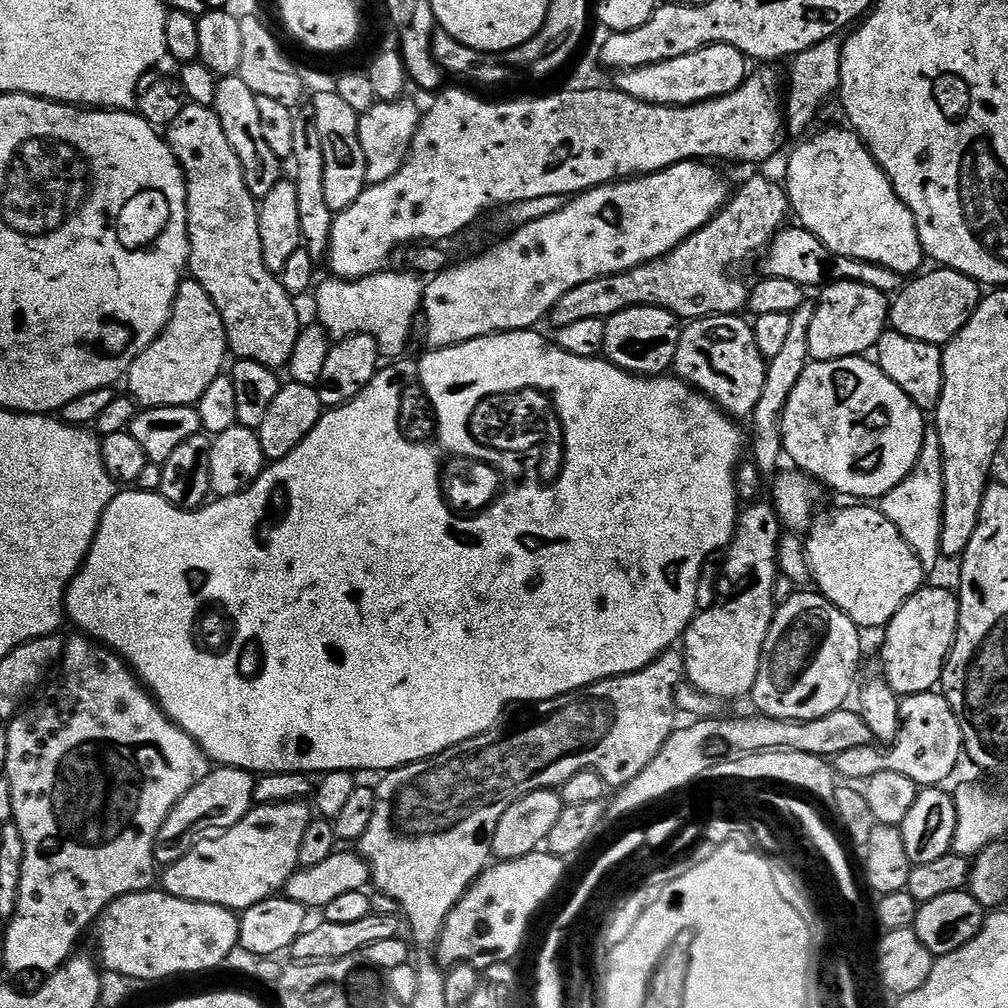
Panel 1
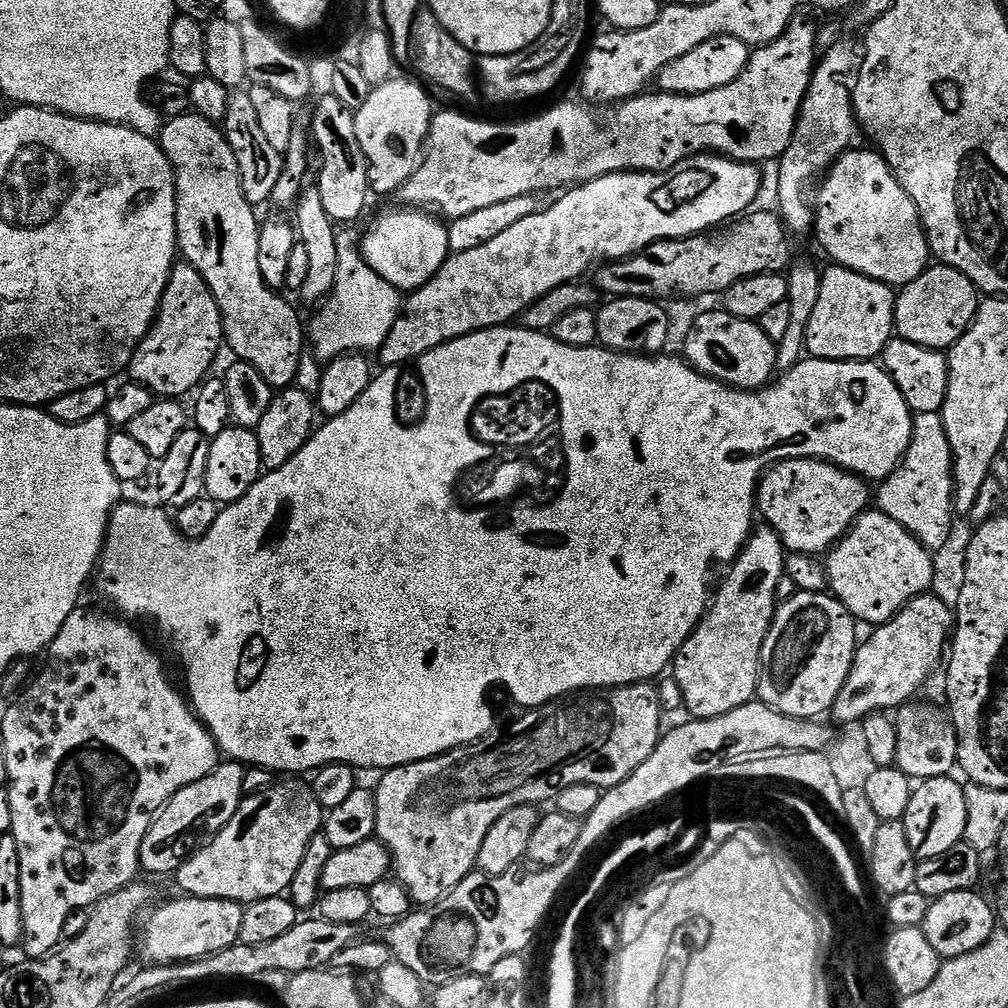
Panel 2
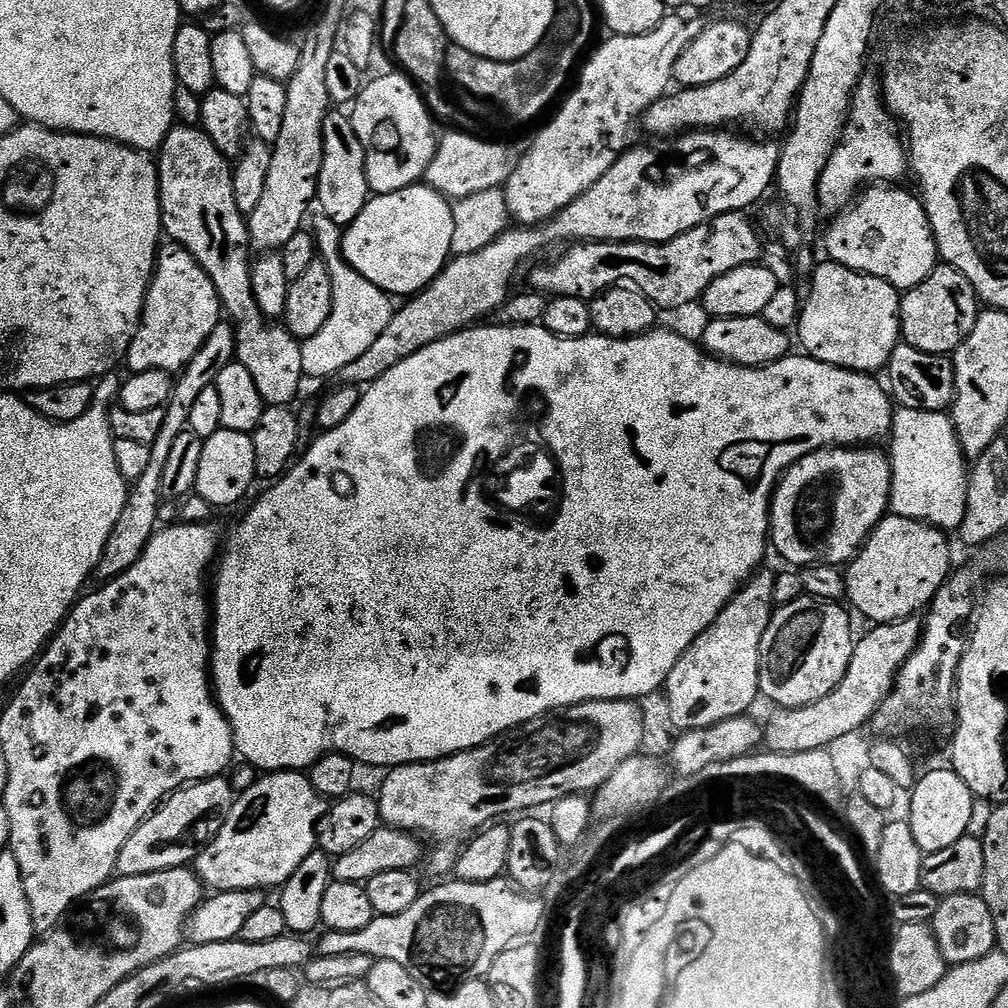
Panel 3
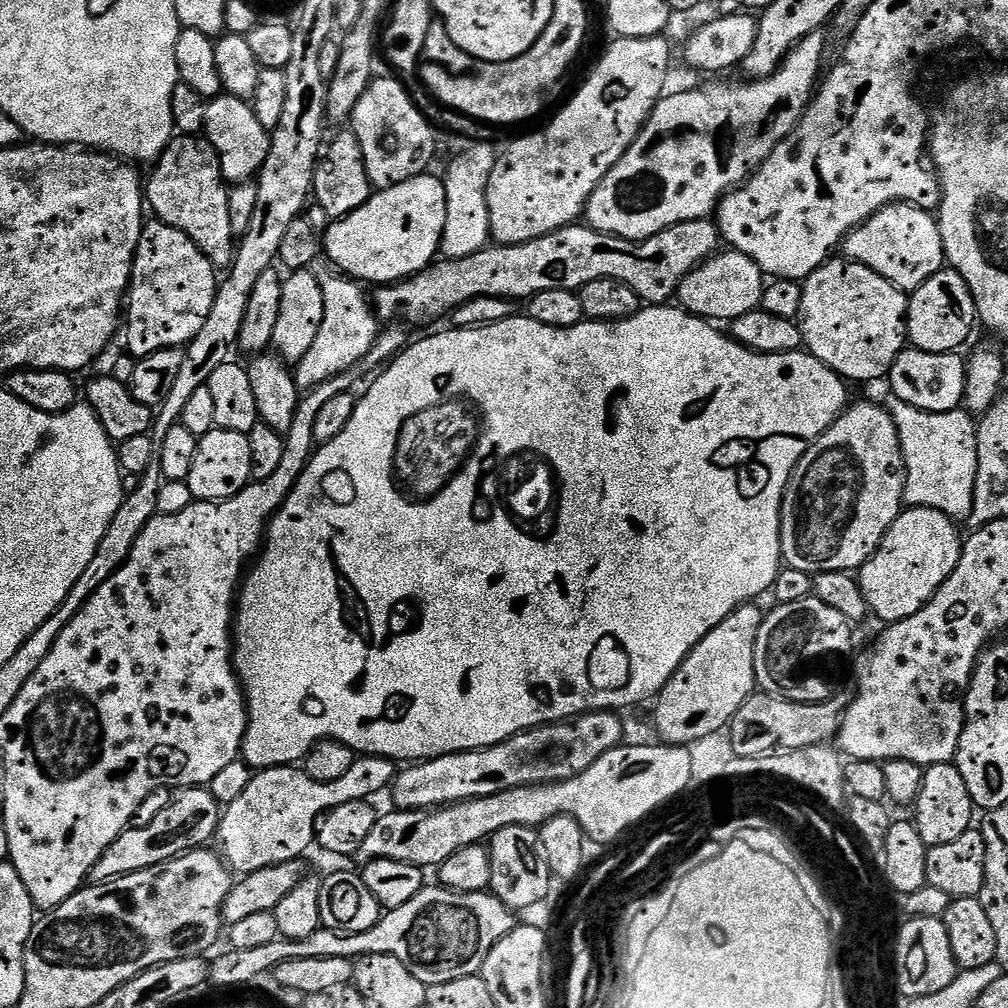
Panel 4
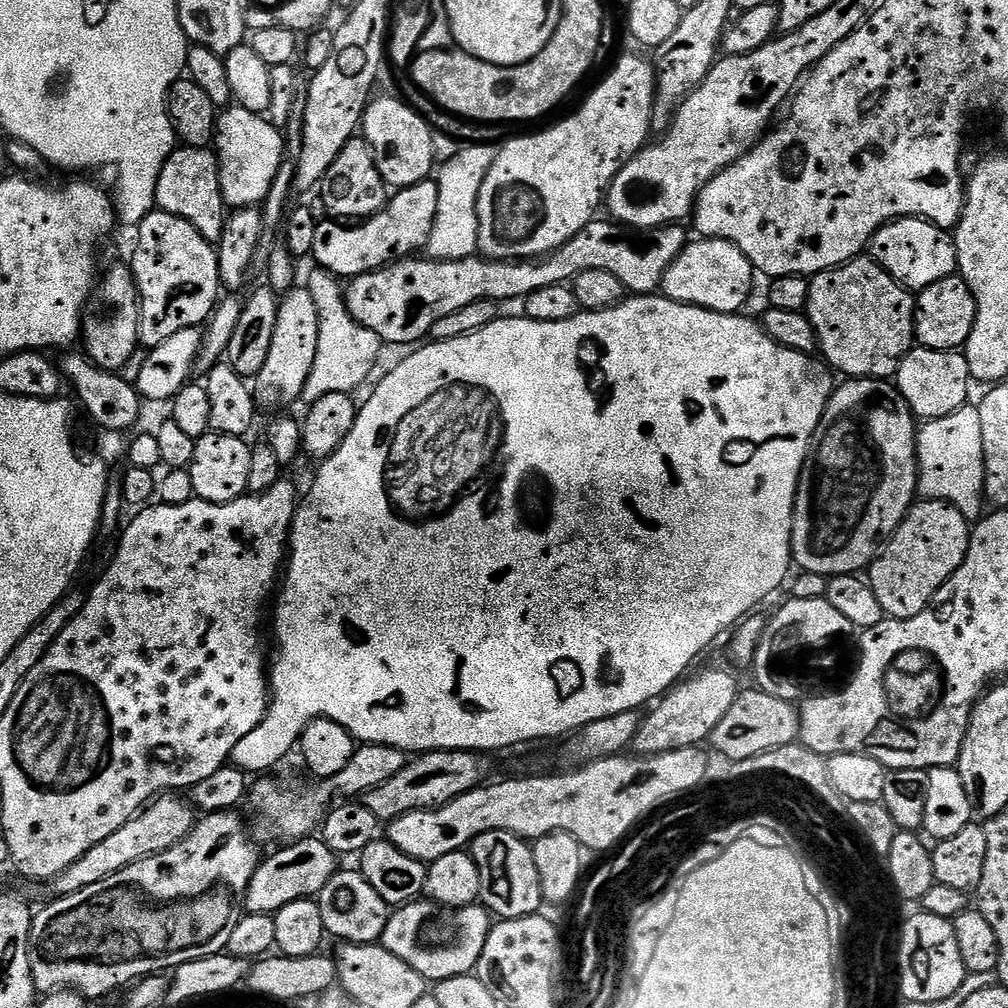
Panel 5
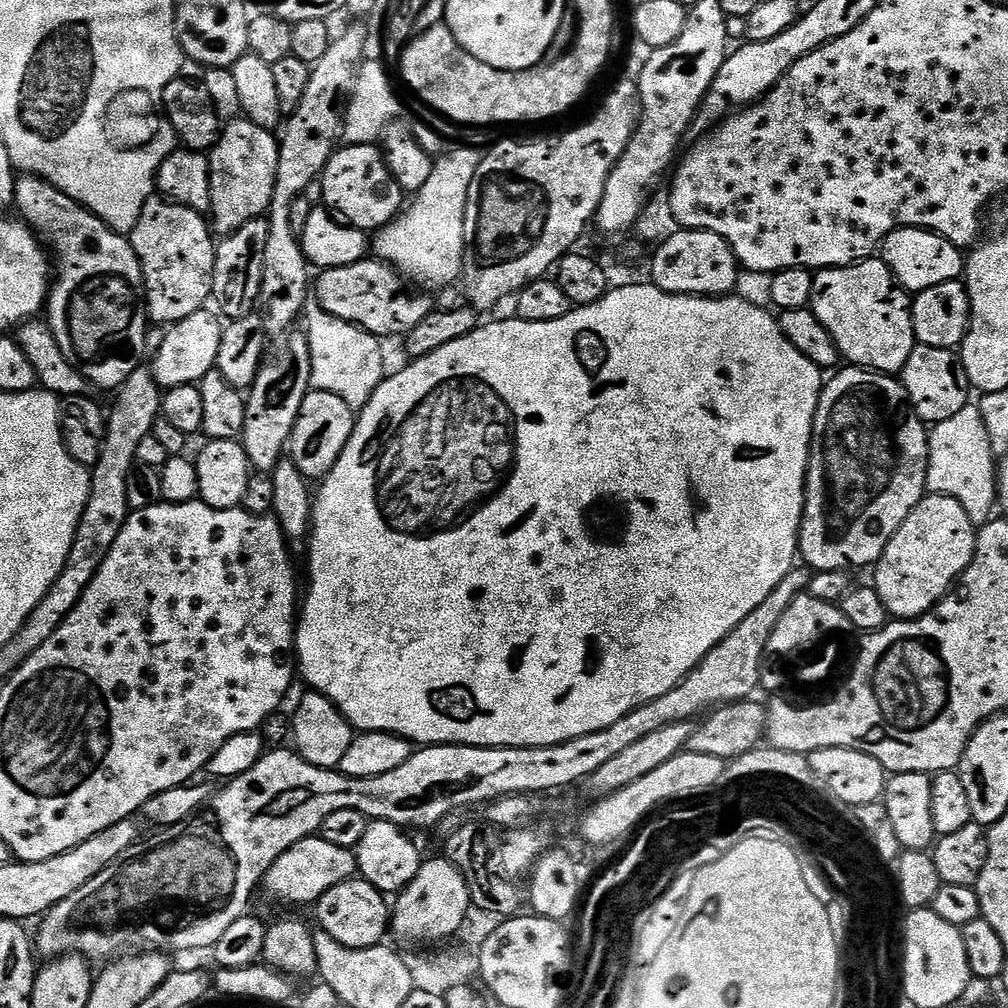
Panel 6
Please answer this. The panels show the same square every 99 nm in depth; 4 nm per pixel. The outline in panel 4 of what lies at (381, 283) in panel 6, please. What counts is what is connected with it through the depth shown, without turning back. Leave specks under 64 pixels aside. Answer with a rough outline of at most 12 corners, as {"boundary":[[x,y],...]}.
{"boundary":[[712,218],[627,240],[573,222],[377,287],[404,326],[479,296],[621,280],[664,306],[721,248]]}

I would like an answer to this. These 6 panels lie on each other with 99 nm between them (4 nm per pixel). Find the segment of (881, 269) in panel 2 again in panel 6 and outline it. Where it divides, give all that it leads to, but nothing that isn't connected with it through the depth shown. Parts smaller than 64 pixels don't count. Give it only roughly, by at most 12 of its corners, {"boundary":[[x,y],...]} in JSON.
{"boundary":[[927,228],[894,230],[882,259],[909,294],[961,279],[965,253]]}

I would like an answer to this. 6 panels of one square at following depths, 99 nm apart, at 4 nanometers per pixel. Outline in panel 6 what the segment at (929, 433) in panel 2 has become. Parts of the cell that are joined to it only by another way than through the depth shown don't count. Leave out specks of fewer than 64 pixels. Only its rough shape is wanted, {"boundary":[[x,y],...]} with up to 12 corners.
{"boundary":[[979,407],[931,429],[927,491],[972,524],[998,508],[998,457]]}

